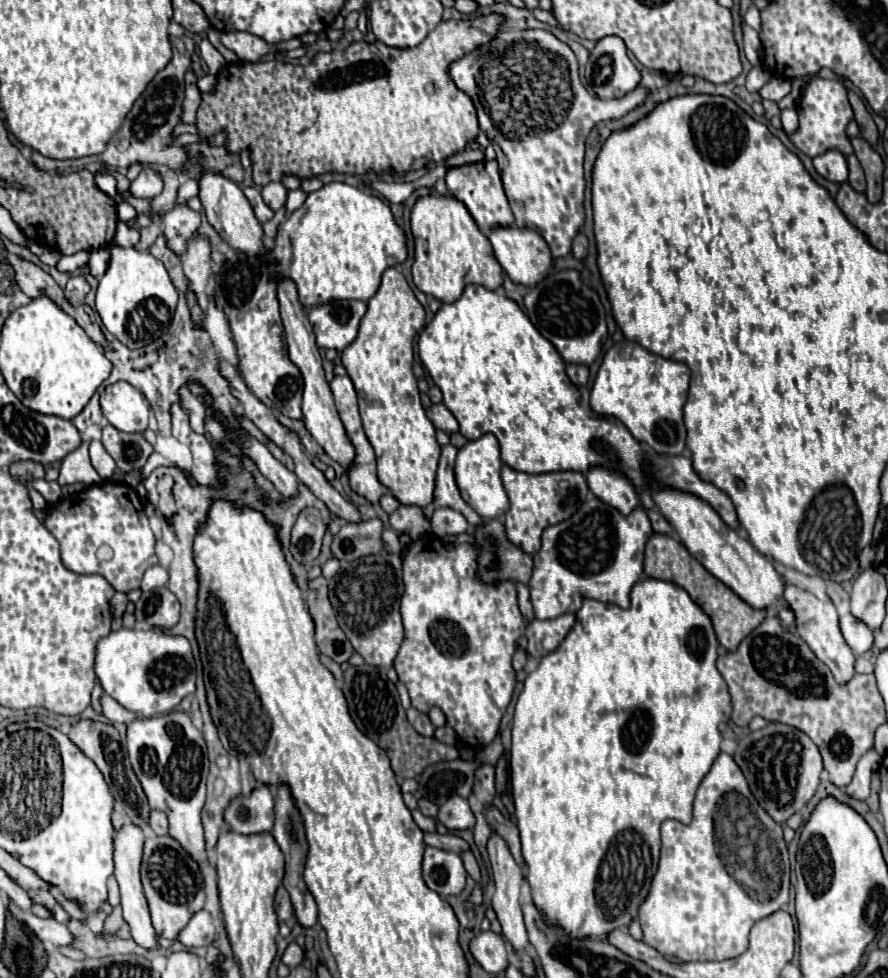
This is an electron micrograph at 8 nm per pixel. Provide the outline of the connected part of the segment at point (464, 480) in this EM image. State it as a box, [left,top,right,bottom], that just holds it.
[454,434,510,520]

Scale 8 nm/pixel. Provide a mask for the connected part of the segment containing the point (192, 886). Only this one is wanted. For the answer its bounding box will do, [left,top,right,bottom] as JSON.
[142,836,206,940]

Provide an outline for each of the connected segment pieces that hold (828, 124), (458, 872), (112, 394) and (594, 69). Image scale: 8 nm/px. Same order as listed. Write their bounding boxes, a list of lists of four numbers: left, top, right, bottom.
[[788,78,854,158],[422,846,466,898],[100,382,150,434],[584,36,642,100]]

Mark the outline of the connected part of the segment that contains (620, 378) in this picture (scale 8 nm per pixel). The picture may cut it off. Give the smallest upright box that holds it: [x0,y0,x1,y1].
[592,340,690,454]

